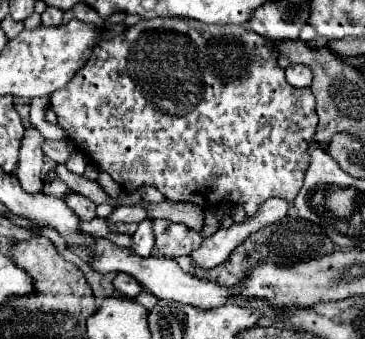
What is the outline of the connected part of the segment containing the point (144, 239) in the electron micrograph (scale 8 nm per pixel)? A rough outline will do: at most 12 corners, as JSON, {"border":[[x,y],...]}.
{"border":[[153,220],[139,222],[131,250],[149,256],[155,246]]}

